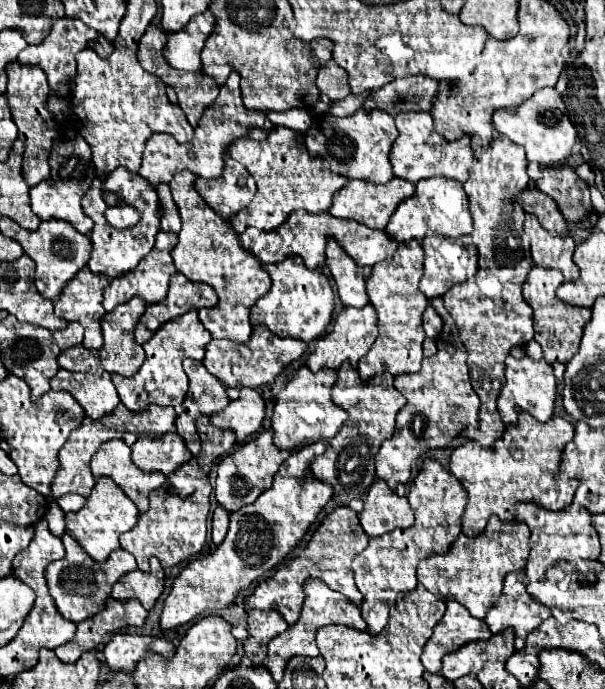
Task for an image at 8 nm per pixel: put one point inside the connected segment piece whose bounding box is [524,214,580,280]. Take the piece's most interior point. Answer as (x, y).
(547, 250)

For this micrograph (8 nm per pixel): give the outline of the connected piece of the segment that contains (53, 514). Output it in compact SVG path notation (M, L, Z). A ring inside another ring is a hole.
M50 502L48 510L45 514L45 519L48 522L50 531L55 536L62 538L66 531L65 514L58 506L57 502Z

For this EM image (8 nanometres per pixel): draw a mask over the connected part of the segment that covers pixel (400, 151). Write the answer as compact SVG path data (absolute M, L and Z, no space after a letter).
M400 112L394 117L398 138L390 152L390 162L394 168L394 176L404 178L408 182L418 182L432 176L446 176L452 180L458 180L460 184L466 182L474 152L470 148L470 136L462 136L460 140L446 140L442 134L438 134L432 128L432 116L428 112Z

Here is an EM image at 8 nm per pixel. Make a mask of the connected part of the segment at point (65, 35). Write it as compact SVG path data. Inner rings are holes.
M62 18L54 24L50 34L44 38L42 44L38 46L28 46L20 52L18 62L20 64L30 64L30 66L40 66L46 76L50 88L60 96L60 98L72 98L74 94L74 80L76 80L76 54L88 46L88 42L96 38L96 32L84 26L78 20L72 18Z

